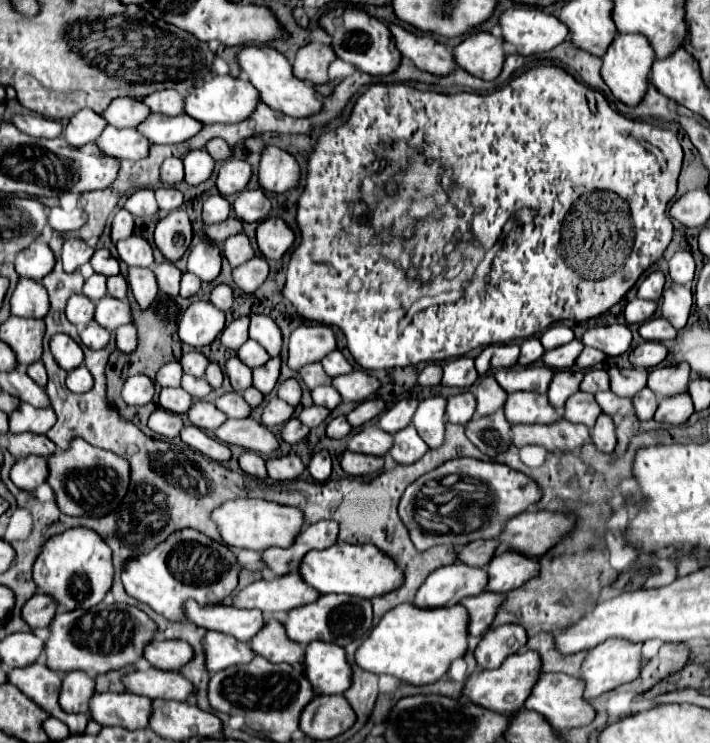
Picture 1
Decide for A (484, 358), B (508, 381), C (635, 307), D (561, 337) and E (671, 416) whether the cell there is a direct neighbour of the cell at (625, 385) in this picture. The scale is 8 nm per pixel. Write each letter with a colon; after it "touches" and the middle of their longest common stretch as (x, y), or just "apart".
A: apart
B: apart
C: apart
D: apart
E: apart

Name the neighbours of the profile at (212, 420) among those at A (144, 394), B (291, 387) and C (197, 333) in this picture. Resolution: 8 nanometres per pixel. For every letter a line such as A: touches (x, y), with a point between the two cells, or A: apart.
A: apart
B: apart
C: apart

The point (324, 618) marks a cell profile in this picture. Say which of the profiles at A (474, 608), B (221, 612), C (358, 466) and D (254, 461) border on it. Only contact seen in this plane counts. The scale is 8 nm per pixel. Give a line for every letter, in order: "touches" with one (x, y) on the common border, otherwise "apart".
A: apart
B: apart
C: apart
D: apart

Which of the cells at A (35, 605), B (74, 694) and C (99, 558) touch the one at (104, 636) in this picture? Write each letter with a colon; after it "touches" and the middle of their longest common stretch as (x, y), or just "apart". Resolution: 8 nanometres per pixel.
A: touches (52, 618)
B: touches (78, 670)
C: touches (81, 607)

